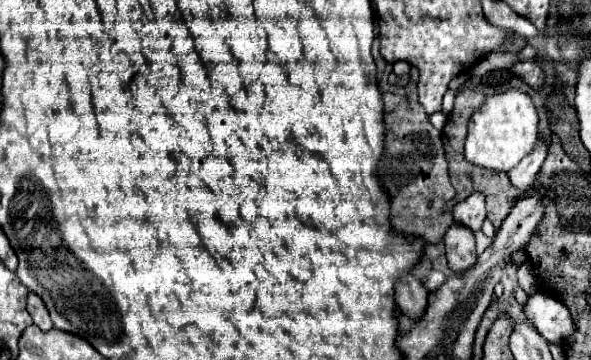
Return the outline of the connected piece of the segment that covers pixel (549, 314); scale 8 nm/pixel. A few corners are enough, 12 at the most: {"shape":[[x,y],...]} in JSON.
{"shape":[[545,292],[523,314],[555,344],[575,330],[569,310]]}

